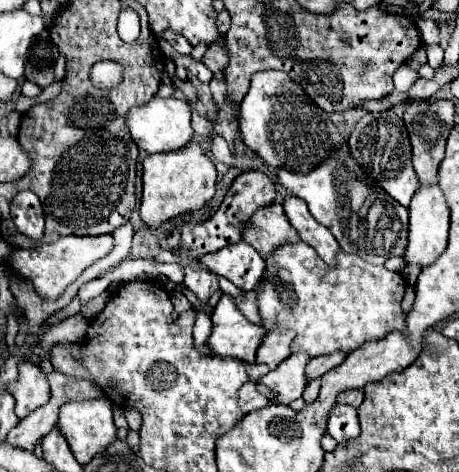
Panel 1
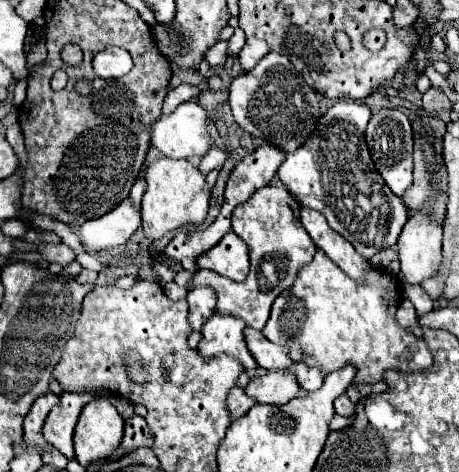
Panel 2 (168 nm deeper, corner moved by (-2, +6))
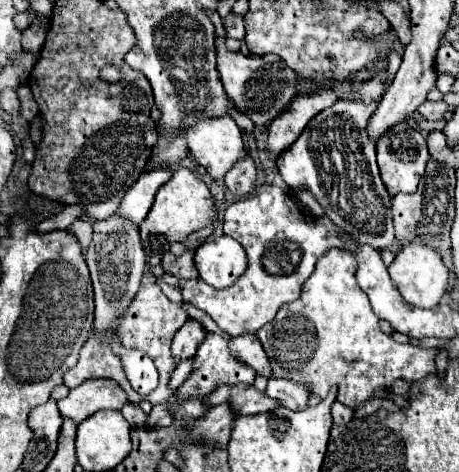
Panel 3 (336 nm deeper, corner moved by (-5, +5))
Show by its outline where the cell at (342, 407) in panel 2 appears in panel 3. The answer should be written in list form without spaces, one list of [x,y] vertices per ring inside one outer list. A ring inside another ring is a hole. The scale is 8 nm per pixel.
[[[334,402],[332,404],[332,418],[334,418],[334,424],[348,424],[352,420],[354,412],[352,408],[340,404],[340,402]]]

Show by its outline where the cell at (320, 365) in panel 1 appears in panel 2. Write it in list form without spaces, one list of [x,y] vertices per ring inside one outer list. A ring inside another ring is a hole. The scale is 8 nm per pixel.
[[[297,363],[295,365],[295,375],[297,375],[297,381],[299,385],[305,389],[305,391],[315,391],[323,385],[323,371],[319,369],[319,365],[305,365],[305,363]]]

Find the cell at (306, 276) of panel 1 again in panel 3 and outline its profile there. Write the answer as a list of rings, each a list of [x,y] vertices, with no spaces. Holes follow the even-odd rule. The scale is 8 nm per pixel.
[[[332,248],[328,250],[318,262],[314,274],[304,282],[302,294],[298,300],[282,306],[278,310],[274,322],[262,326],[256,336],[260,344],[266,350],[266,356],[270,358],[272,376],[274,378],[286,378],[292,382],[302,382],[308,386],[308,390],[320,398],[328,394],[332,386],[338,388],[338,400],[352,410],[360,408],[364,402],[386,396],[390,392],[390,386],[394,380],[420,380],[424,376],[434,374],[434,356],[436,350],[424,350],[410,344],[398,344],[390,336],[386,336],[380,326],[380,318],[374,314],[368,296],[360,290],[356,282],[356,258],[348,250]]]

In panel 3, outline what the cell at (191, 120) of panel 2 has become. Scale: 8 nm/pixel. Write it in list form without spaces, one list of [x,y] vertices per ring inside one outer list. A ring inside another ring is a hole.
[[[222,116],[222,118],[212,118],[212,120],[200,120],[196,124],[196,128],[188,128],[184,132],[190,154],[196,158],[196,162],[200,166],[204,166],[208,170],[208,174],[214,180],[222,180],[226,176],[226,172],[242,158],[248,156],[246,146],[244,146],[244,138],[240,128],[236,126],[236,122],[230,116]]]

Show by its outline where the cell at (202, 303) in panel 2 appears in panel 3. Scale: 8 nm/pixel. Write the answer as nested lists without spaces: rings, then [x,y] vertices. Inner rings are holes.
[[[188,320],[188,322],[178,330],[178,334],[174,336],[174,342],[172,342],[174,360],[180,364],[182,360],[194,358],[196,348],[202,344],[202,338],[204,338],[204,336],[206,336],[206,332],[202,330],[200,322]]]

